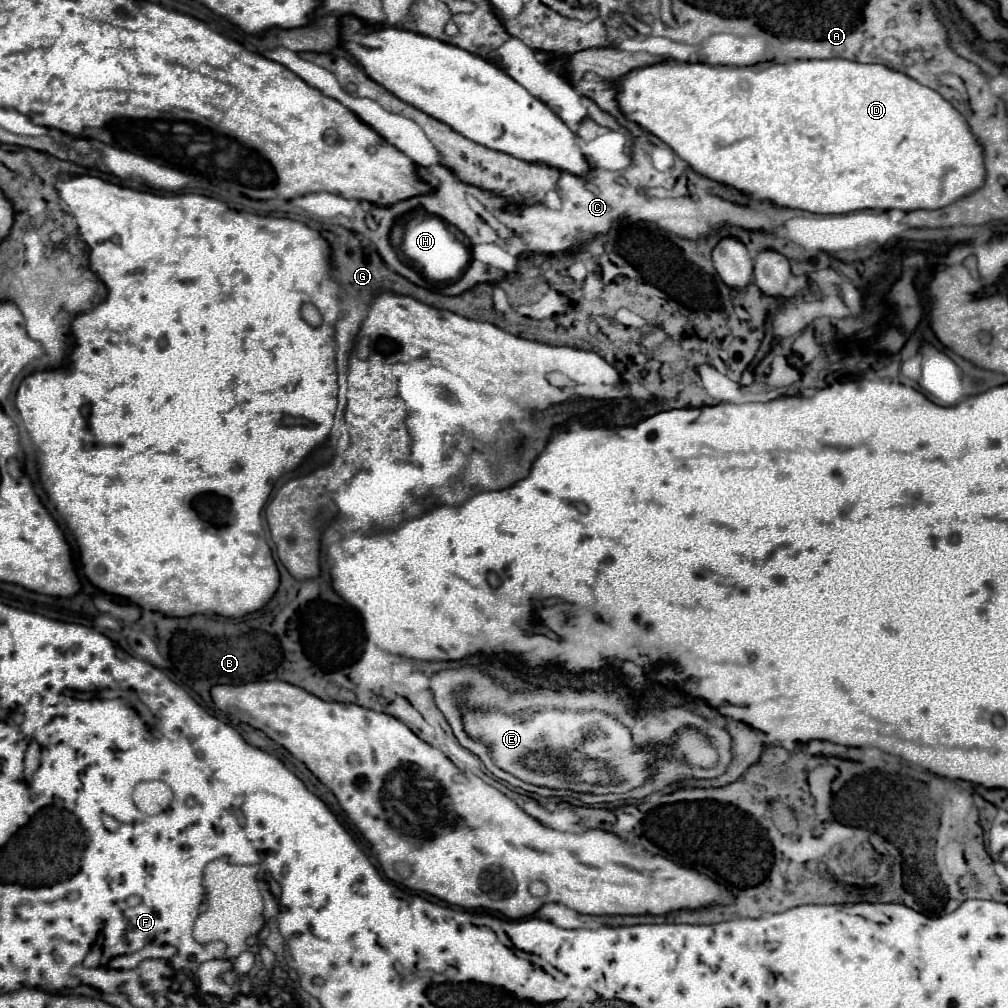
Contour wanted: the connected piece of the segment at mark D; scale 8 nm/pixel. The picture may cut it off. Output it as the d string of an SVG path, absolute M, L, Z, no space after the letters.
M815 59L815 61L791 61L783 65L769 65L759 71L753 71L749 67L729 67L729 65L713 67L713 65L699 65L699 63L653 65L653 67L635 69L629 75L625 75L621 79L621 91L617 95L617 101L627 119L639 123L643 129L663 139L697 173L713 181L731 185L743 193L749 193L755 201L769 199L779 207L803 209L803 211L823 213L823 215L839 215L839 213L851 213L851 211L861 211L861 209L875 209L875 211L939 209L957 201L969 191L975 191L977 187L981 187L983 177L985 177L983 157L981 157L983 149L979 147L977 139L969 131L967 121L951 107L951 103L945 101L937 91L919 85L905 73L887 69L877 63L865 65L865 63L855 63L847 59Z

